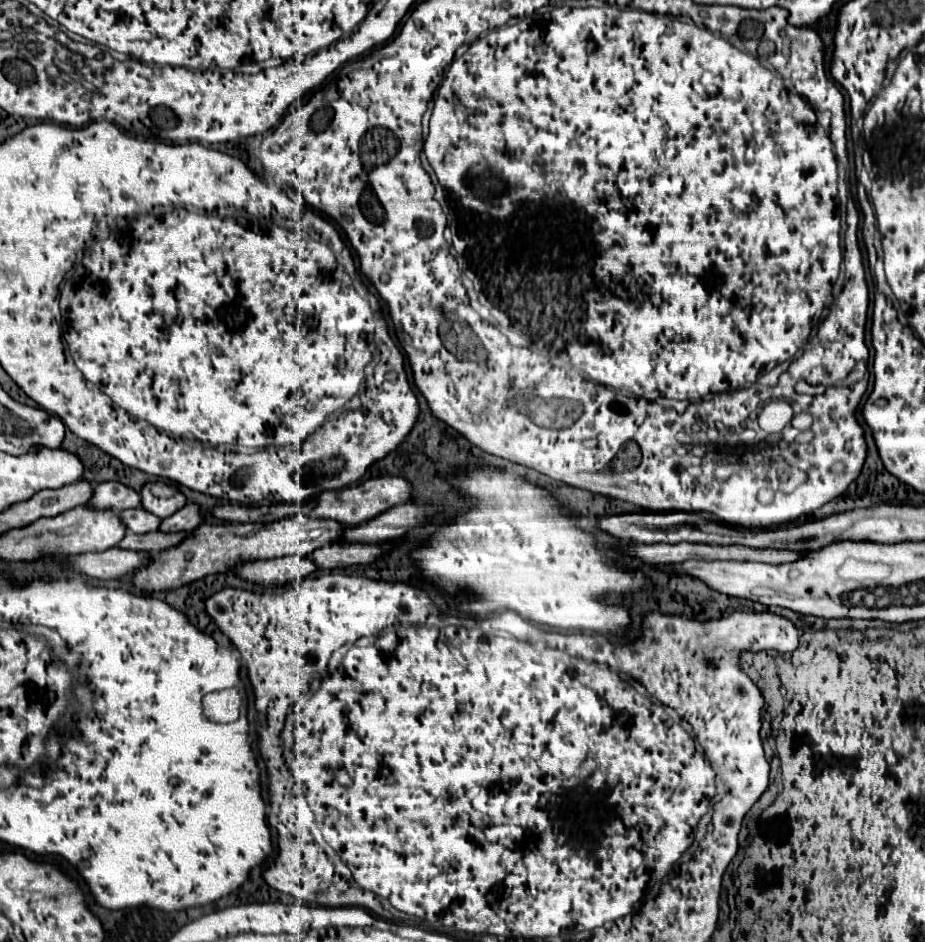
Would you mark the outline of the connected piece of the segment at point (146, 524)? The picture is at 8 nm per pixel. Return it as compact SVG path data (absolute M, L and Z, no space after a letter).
M127 509L121 511L121 519L127 525L127 529L131 529L133 533L149 533L159 529L161 519L157 515L151 515L149 511L143 509Z

